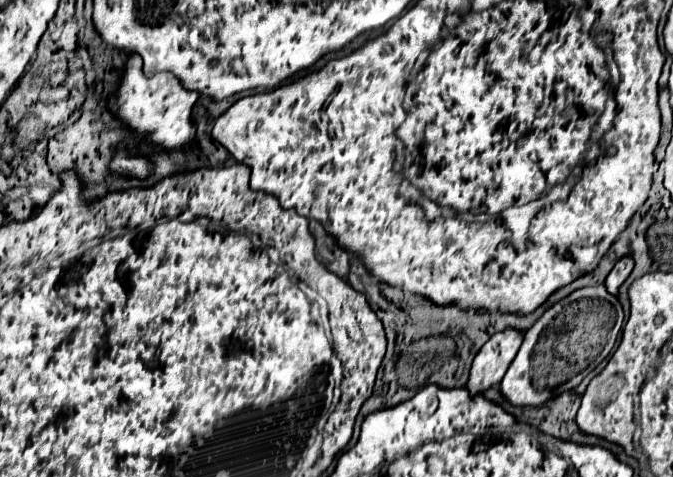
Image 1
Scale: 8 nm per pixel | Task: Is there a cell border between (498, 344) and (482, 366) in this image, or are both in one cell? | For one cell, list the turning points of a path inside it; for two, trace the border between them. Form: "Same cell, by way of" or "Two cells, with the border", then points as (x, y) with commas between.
Same cell, by way of (488, 351)

